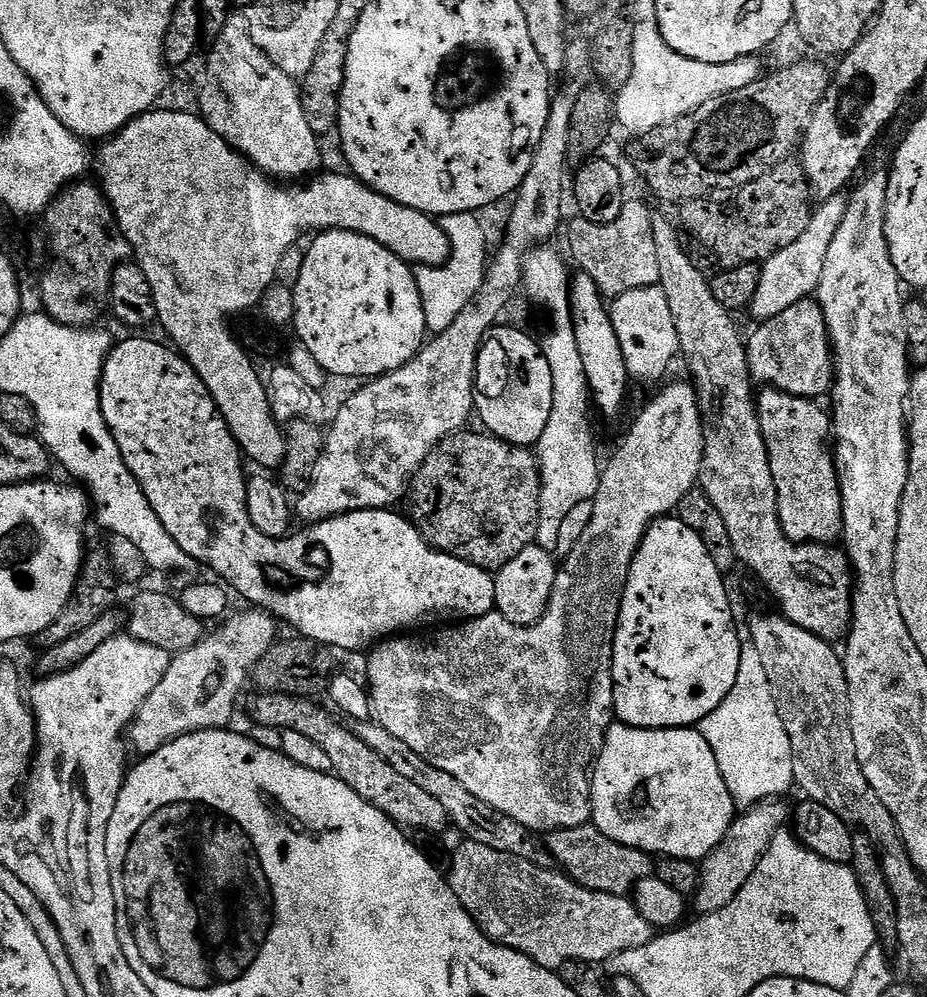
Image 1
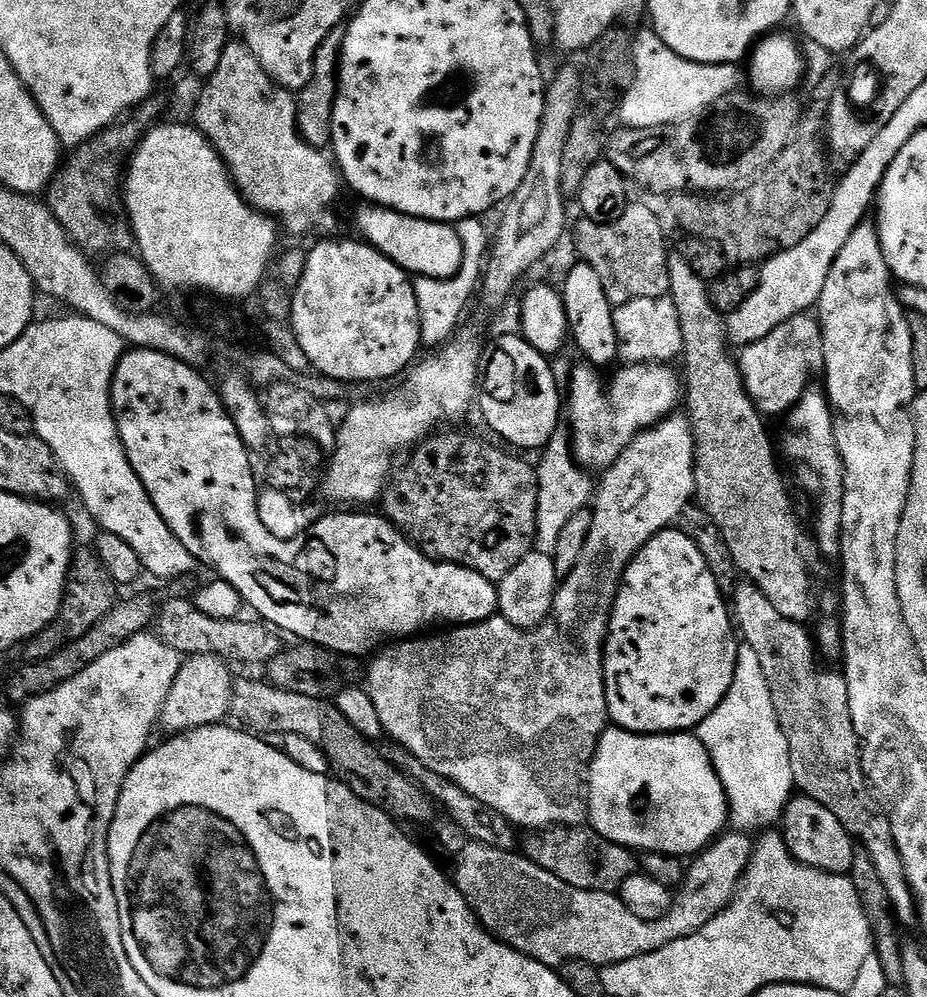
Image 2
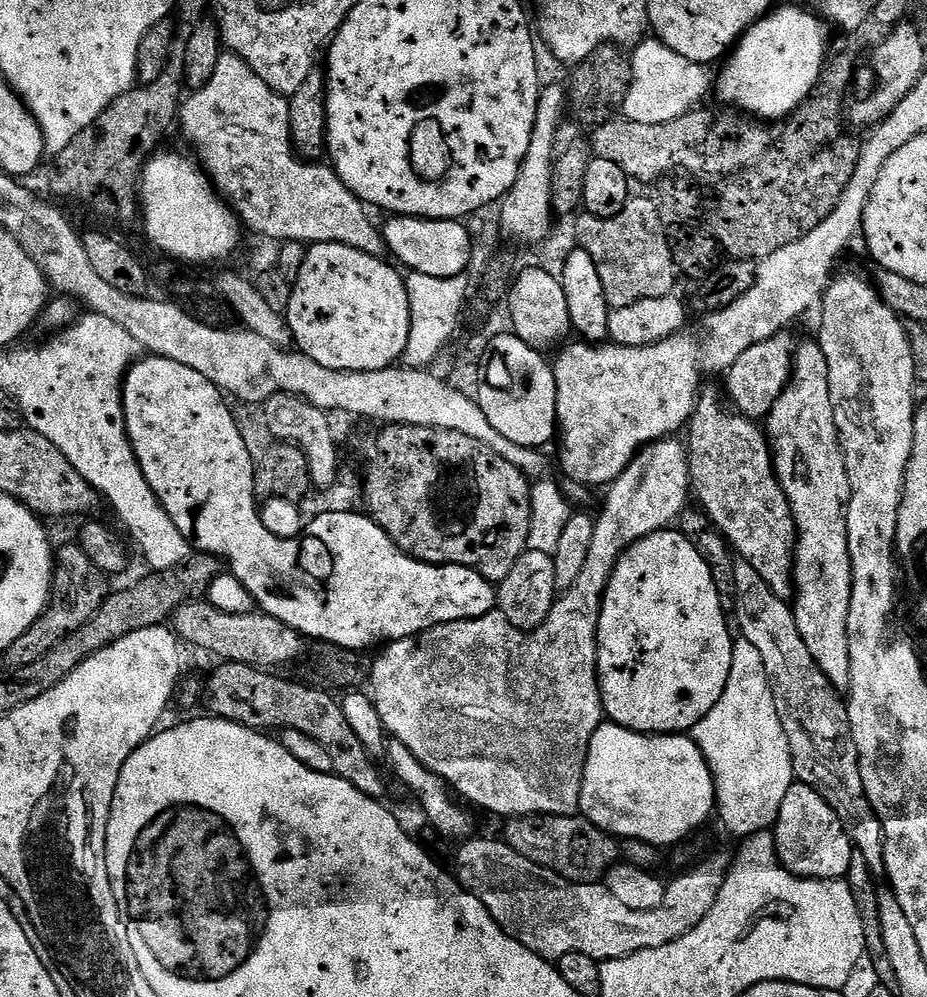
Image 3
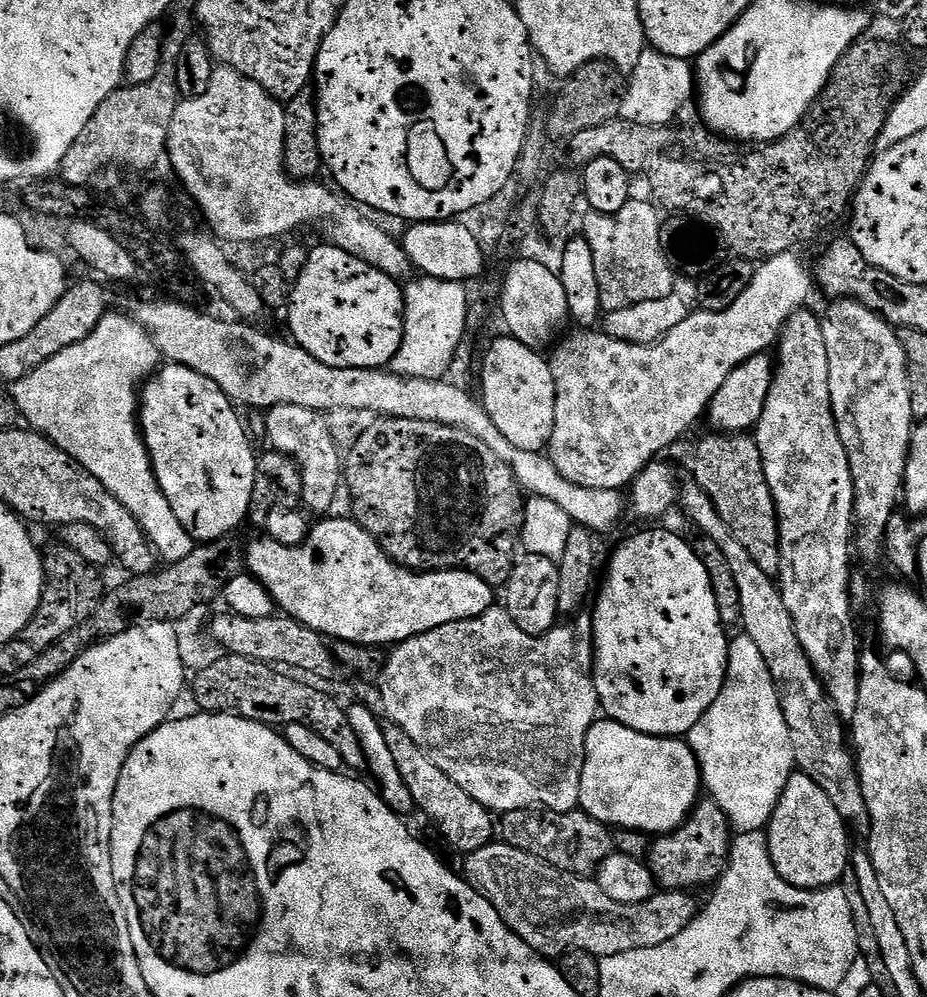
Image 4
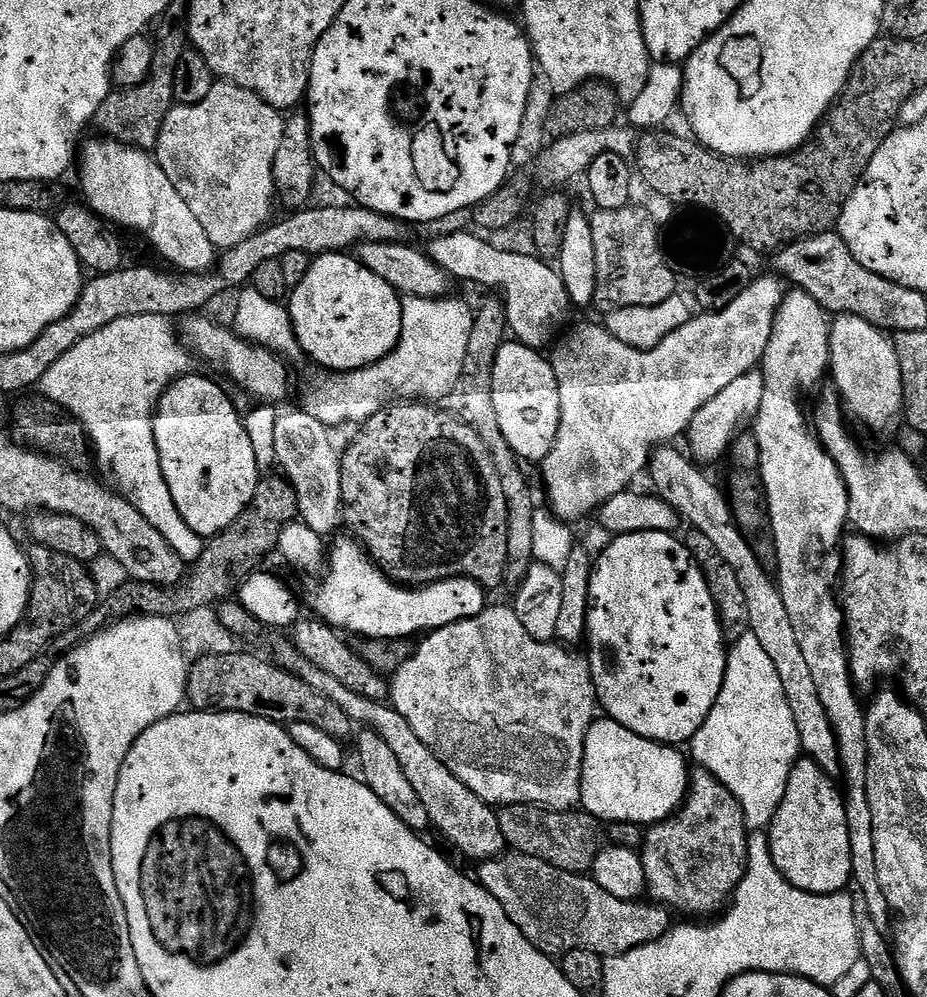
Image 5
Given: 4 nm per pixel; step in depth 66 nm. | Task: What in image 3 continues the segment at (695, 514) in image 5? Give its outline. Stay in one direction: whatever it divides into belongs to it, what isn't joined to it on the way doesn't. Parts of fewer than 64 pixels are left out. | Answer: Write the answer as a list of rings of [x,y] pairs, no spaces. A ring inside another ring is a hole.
[[[737,559],[734,566],[734,601],[736,600],[736,620],[740,623],[739,635],[743,639],[750,642],[750,646],[756,647],[758,654],[762,654],[762,666],[766,666],[766,678],[768,685],[772,687],[774,694],[774,706],[778,710],[778,718],[782,722],[782,730],[786,730],[786,738],[790,742],[790,754],[792,755],[792,775],[797,781],[806,786],[810,786],[818,794],[822,794],[822,798],[826,798],[826,802],[830,806],[830,810],[834,810],[834,814],[838,814],[838,818],[842,822],[842,826],[846,830],[846,834],[852,839],[852,847],[855,851],[862,854],[862,858],[866,858],[866,866],[872,872],[873,877],[880,878],[884,876],[884,821],[876,815],[872,809],[870,798],[866,798],[866,790],[862,786],[862,774],[860,773],[860,751],[854,742],[854,734],[850,726],[850,714],[845,697],[841,695],[838,689],[830,682],[830,678],[826,678],[826,674],[822,674],[822,670],[818,666],[818,662],[814,662],[814,658],[810,658],[810,650],[806,648],[806,642],[802,638],[802,634],[798,632],[796,625],[795,611],[790,607],[789,601],[778,598],[778,594],[774,594],[774,590],[770,590],[770,586],[766,586],[762,574],[758,574],[758,570],[754,570],[754,566],[750,566],[745,560]]]

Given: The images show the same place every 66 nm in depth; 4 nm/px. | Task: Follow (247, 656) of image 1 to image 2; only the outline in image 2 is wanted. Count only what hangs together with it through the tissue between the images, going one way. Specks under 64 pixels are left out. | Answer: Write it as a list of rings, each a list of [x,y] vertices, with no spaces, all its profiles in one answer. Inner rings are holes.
[[[192,654],[181,663],[158,719],[162,726],[164,723],[165,733],[189,732],[192,728],[219,724],[224,715],[229,715],[234,675],[227,667],[231,668],[221,657],[211,654]]]

